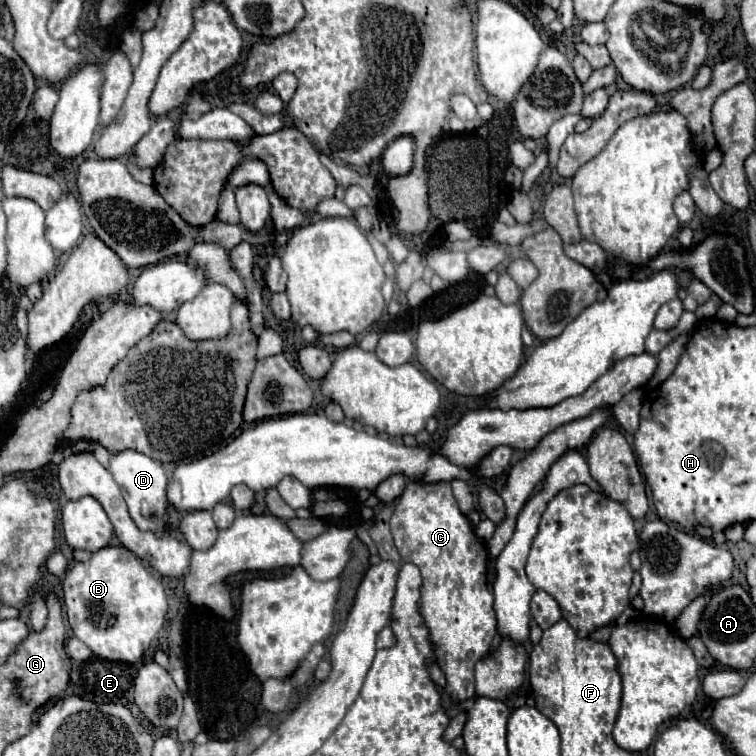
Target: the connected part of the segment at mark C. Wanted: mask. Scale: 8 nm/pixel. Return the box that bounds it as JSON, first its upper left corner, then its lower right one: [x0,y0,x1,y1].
[390,482,496,702]

